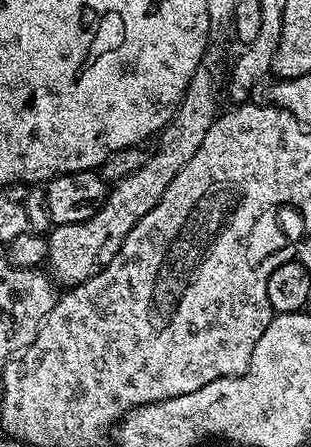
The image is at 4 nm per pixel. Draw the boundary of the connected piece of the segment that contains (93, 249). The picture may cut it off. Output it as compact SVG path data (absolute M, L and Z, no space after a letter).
M207 48L201 63L196 67L192 79L188 83L186 93L182 97L174 117L168 122L161 133L157 134L158 146L147 156L144 167L140 171L132 171L124 179L113 182L107 192L106 201L98 208L96 215L84 219L80 223L54 225L49 230L46 242L48 255L46 265L48 272L55 282L62 287L73 287L92 279L120 251L124 239L128 239L128 231L160 203L160 195L168 191L168 183L184 171L184 163L200 151L200 143L204 143L204 135L208 135L208 127L212 127L215 117L219 116L218 109L218 68L222 65L222 57L214 50Z

